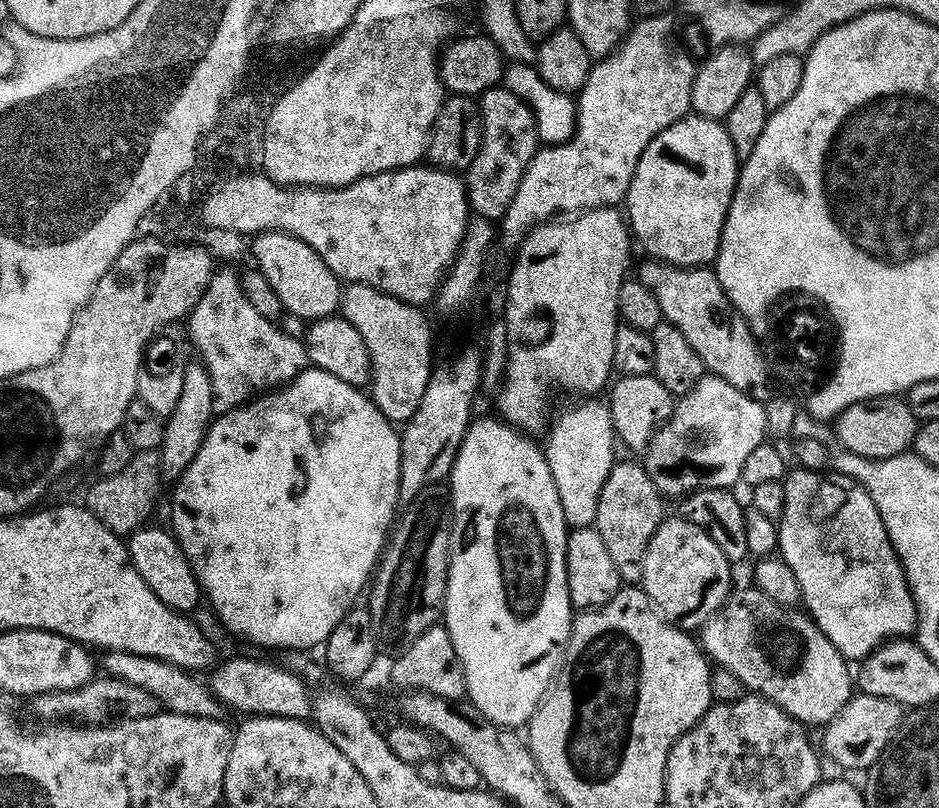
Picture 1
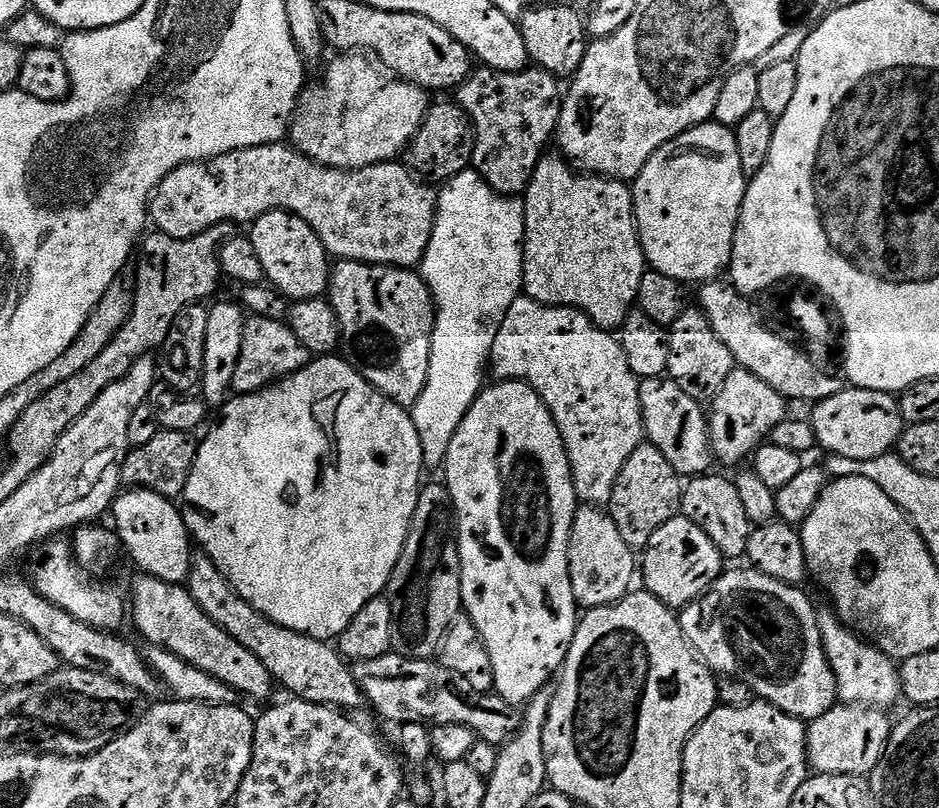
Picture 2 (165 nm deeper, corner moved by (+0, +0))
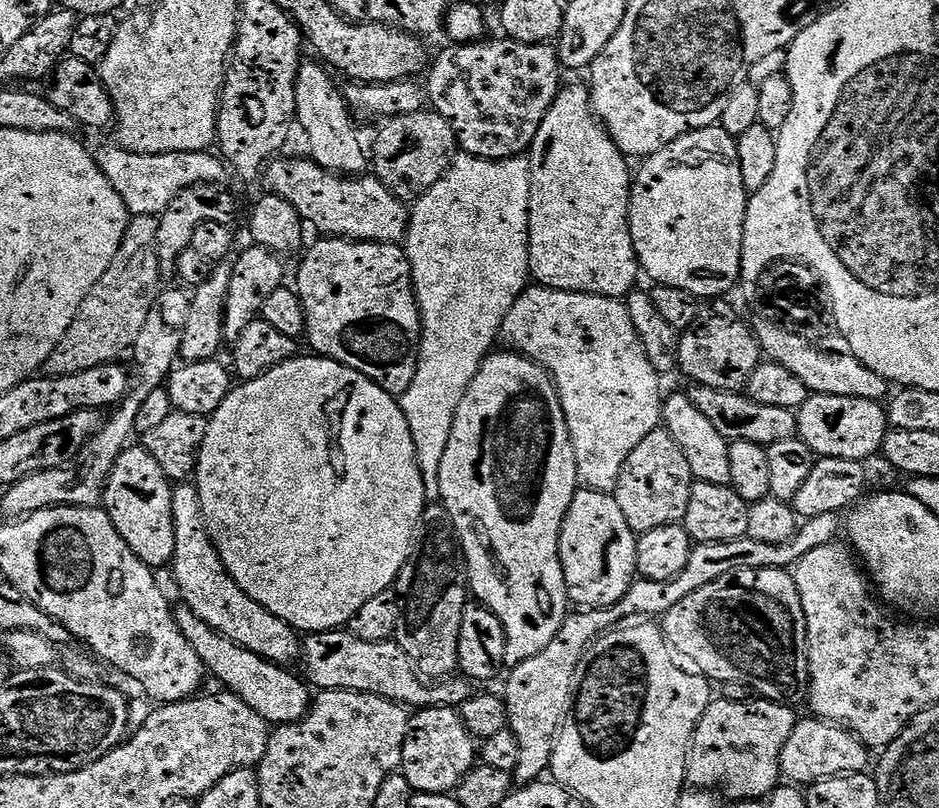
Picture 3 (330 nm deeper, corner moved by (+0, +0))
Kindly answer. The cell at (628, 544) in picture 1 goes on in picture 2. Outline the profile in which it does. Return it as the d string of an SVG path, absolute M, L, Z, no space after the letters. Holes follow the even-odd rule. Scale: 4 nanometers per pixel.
M645 442L634 450L634 454L630 454L630 458L626 458L626 466L622 466L618 482L614 482L614 494L610 494L606 511L612 517L614 526L618 526L618 534L622 534L626 546L644 550L658 528L678 515L683 493L682 477L676 473L674 466L666 462L662 450Z

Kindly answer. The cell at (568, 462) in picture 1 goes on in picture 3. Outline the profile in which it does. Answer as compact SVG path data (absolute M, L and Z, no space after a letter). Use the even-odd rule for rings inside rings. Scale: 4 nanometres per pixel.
M529 286L518 302L510 306L510 314L506 314L500 327L499 339L505 340L511 351L541 364L556 381L556 393L560 396L574 446L577 481L596 492L615 493L622 466L626 466L626 458L634 454L634 446L662 424L662 376L646 356L625 301L614 296Z

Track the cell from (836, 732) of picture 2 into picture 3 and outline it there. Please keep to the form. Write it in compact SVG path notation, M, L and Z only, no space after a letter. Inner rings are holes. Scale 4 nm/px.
M819 718L797 719L786 746L782 746L780 770L785 781L796 786L811 786L829 776L851 776L865 771L870 749L847 728Z

